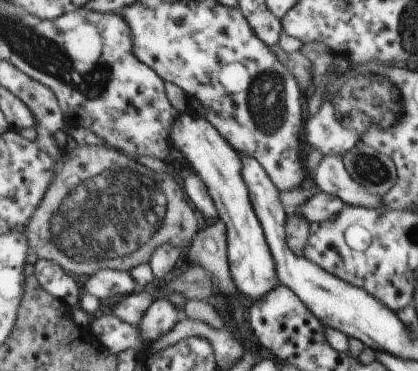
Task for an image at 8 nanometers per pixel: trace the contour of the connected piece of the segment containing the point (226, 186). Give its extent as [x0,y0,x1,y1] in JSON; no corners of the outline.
[169,111,280,303]

